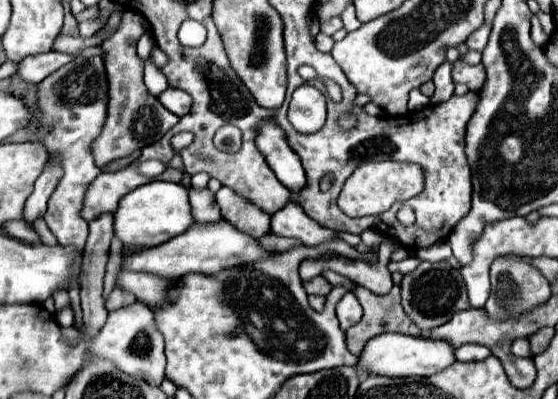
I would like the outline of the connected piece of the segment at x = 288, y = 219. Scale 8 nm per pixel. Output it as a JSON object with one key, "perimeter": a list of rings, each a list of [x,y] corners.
{"perimeter":[[[288,204],[272,214],[272,232],[276,236],[300,238],[306,246],[318,246],[322,242],[336,238],[334,230],[322,228],[318,222],[310,220],[304,214],[304,210],[296,204]]]}

